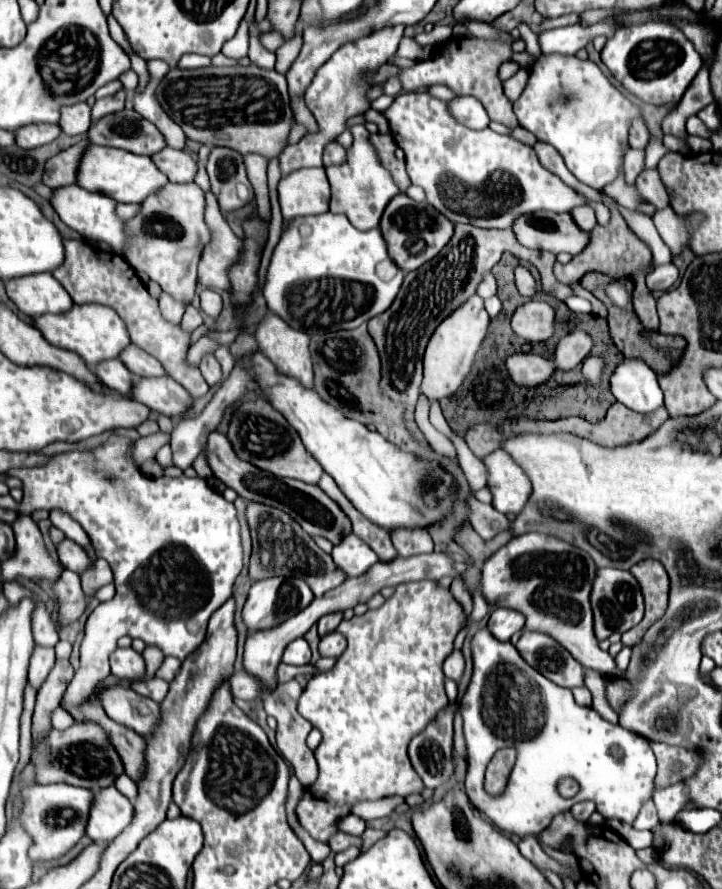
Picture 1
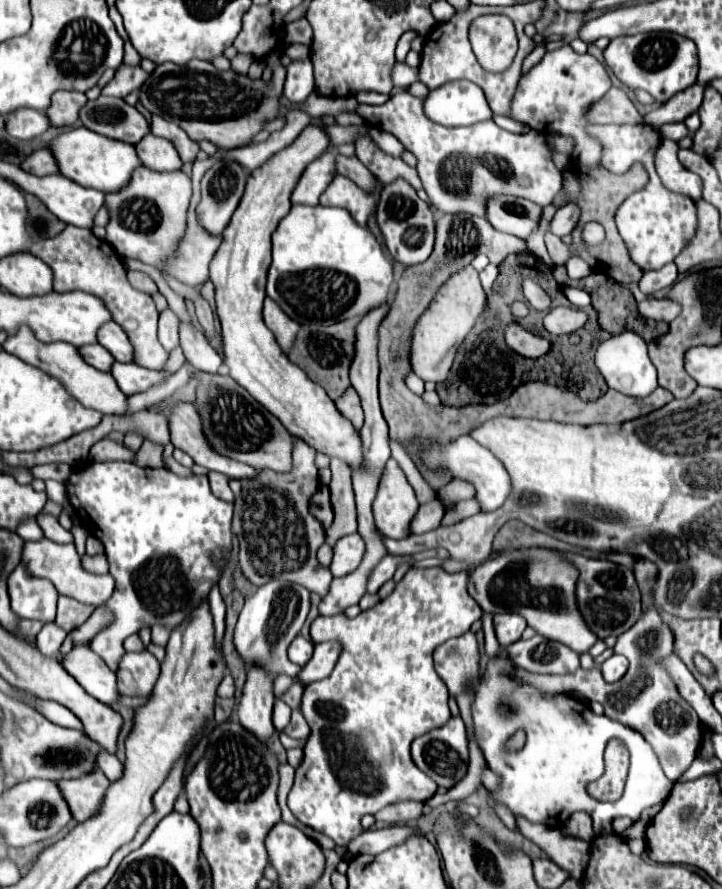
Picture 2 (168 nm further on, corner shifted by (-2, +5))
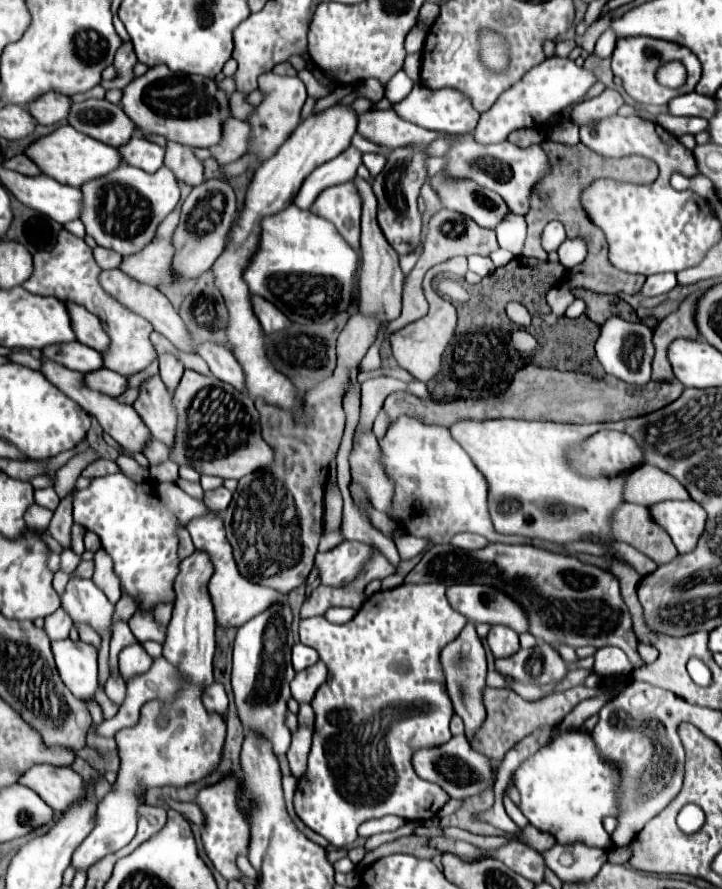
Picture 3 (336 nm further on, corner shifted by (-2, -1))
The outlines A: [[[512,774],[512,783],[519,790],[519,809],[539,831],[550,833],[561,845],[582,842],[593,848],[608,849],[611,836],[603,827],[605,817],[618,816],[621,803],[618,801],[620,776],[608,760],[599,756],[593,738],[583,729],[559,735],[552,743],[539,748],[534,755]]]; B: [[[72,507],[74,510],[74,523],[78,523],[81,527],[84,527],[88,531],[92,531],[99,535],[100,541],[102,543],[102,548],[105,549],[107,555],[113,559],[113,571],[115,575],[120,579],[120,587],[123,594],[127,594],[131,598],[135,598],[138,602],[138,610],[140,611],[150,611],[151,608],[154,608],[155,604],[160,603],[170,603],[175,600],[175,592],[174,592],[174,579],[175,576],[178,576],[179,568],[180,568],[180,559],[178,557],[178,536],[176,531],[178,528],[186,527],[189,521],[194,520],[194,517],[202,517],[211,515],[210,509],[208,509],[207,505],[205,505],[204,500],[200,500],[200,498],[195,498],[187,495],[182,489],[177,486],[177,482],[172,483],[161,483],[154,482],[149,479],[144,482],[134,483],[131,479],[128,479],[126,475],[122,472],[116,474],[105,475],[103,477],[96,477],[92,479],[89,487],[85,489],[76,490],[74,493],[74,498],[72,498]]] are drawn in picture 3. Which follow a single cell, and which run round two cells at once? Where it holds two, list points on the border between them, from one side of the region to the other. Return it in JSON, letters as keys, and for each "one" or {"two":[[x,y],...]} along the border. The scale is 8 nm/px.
{"A":"one","B":"one"}

